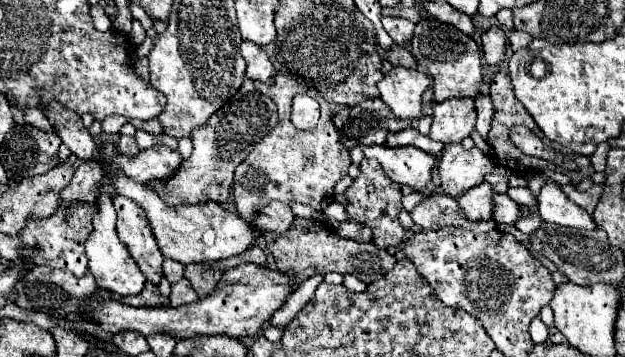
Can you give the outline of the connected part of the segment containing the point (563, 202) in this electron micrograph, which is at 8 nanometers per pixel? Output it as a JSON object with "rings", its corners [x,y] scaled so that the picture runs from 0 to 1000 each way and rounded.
{"rings":[[[886,513],[867,524],[867,535],[861,546],[861,591],[874,625],[922,636],[922,641],[950,641],[954,636],[947,608],[931,580],[915,569]]]}

